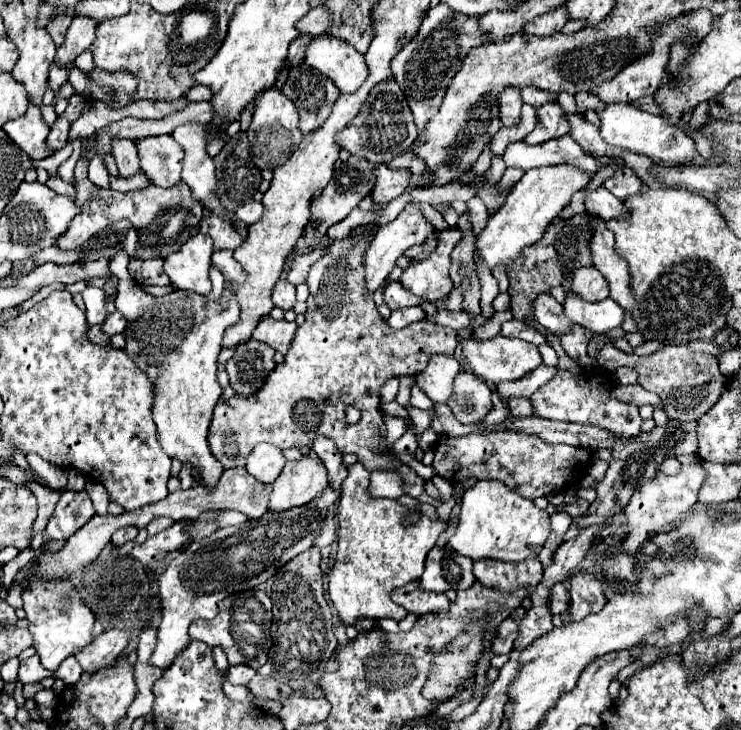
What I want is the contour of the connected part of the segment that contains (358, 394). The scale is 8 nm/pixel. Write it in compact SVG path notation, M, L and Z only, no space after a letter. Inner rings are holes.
M345 237L337 241L329 255L321 257L309 271L309 299L305 323L299 325L291 351L285 355L285 361L277 365L259 393L249 397L233 395L231 399L219 399L213 421L209 427L209 447L217 459L225 459L229 451L235 451L235 467L245 467L245 457L261 441L277 441L279 449L313 445L317 435L325 435L339 447L341 453L355 453L359 461L369 471L397 471L403 479L403 491L411 497L419 497L425 489L425 479L421 479L409 465L399 463L385 443L385 421L381 409L381 387L391 377L399 375L417 375L427 367L427 361L433 353L453 355L457 345L457 331L451 327L439 327L431 321L417 321L403 329L391 329L387 321L379 315L371 297L365 295L363 287L363 255L373 237ZM356 406L361 412L361 421L357 425L345 423L345 407Z

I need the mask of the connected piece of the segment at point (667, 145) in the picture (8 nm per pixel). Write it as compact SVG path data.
M615 103L615 105L607 105L605 109L597 109L599 121L601 121L601 137L615 147L621 149L629 149L633 153L641 153L647 155L653 161L675 161L679 165L691 161L693 157L699 157L697 153L697 145L691 137L685 135L685 131L681 131L679 127L671 127L665 121L661 121L661 117L647 113L631 103Z

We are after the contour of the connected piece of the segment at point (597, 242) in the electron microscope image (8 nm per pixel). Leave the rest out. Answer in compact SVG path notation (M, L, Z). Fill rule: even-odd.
M587 213L591 221L595 221L595 233L591 235L591 257L593 265L607 277L609 287L611 287L611 299L617 301L627 313L635 307L633 293L629 289L629 273L627 273L627 263L621 259L615 249L613 249L613 233L605 227L605 221L595 217L593 213Z

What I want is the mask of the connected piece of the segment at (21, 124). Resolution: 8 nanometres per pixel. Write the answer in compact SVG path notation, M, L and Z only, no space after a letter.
M29 105L27 113L15 121L3 125L3 131L19 145L31 159L45 159L49 157L49 149L45 145L49 127L43 123L41 109L37 105Z

